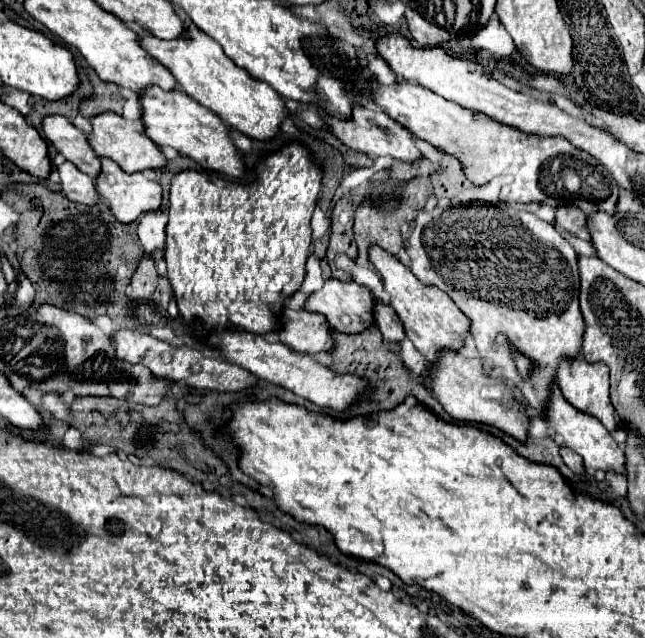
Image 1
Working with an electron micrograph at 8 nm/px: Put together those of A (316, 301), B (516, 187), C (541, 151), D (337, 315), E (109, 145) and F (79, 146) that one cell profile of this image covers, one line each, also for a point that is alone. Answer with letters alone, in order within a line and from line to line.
A D
B C
E
F

